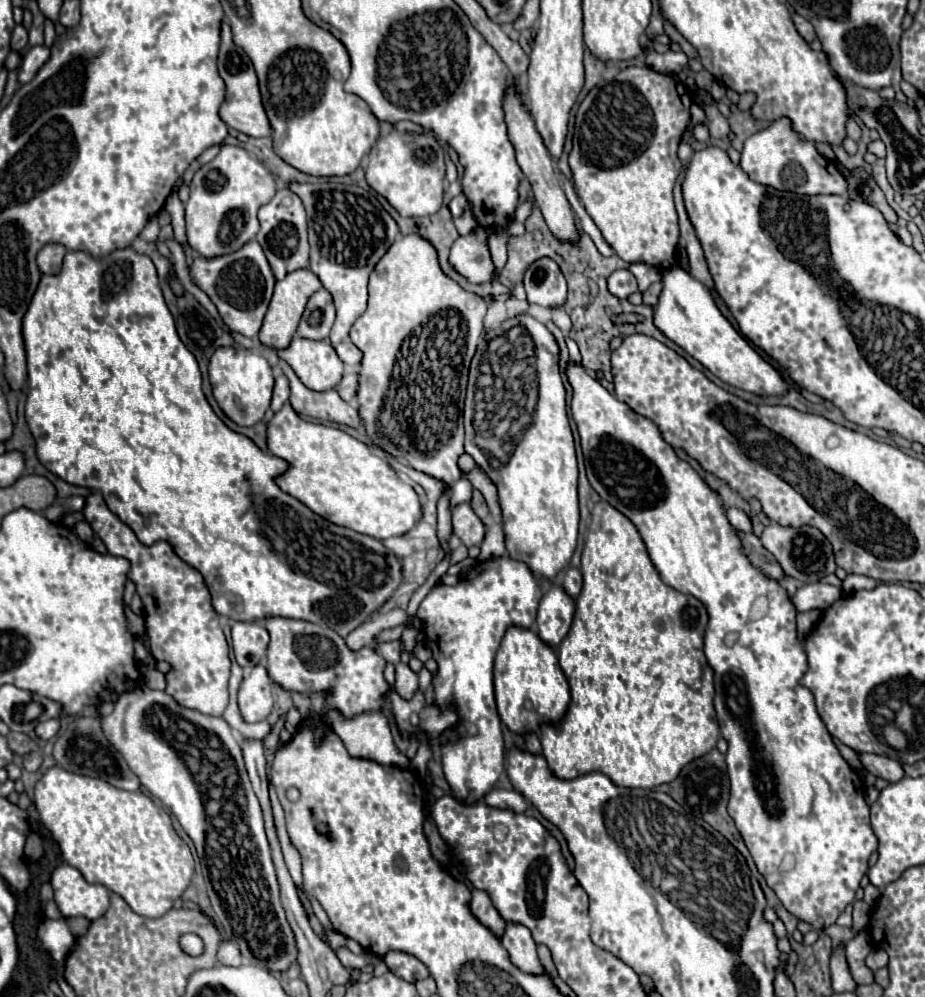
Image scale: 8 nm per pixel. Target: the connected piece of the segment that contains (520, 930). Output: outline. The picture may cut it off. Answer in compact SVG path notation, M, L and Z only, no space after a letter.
M507 922L501 934L501 944L507 948L511 962L523 972L537 974L543 970L539 956L537 956L535 940L531 932L527 930L527 926L519 926L519 922Z

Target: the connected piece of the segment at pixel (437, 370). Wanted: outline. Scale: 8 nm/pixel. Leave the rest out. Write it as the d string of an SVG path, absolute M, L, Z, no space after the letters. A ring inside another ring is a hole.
M409 234L401 236L371 272L369 308L351 328L351 342L363 352L357 402L369 440L419 472L447 484L467 478L473 488L481 490L495 516L495 526L487 530L481 544L480 562L505 554L501 510L497 490L485 472L463 472L457 466L457 400L465 400L467 370L483 334L485 308L481 296L465 292L441 272L437 252L427 240ZM419 420L421 454L415 438Z

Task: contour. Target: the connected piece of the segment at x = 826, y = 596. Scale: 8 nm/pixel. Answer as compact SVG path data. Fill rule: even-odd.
M807 584L797 590L797 594L791 598L797 612L809 612L809 610L825 610L833 602L841 598L841 590L831 584Z

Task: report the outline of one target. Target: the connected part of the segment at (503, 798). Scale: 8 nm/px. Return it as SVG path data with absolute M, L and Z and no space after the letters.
M493 788L491 792L485 794L483 802L491 808L499 808L499 810L513 810L513 812L525 812L527 802L525 798L517 792L517 790L505 790L505 788Z

